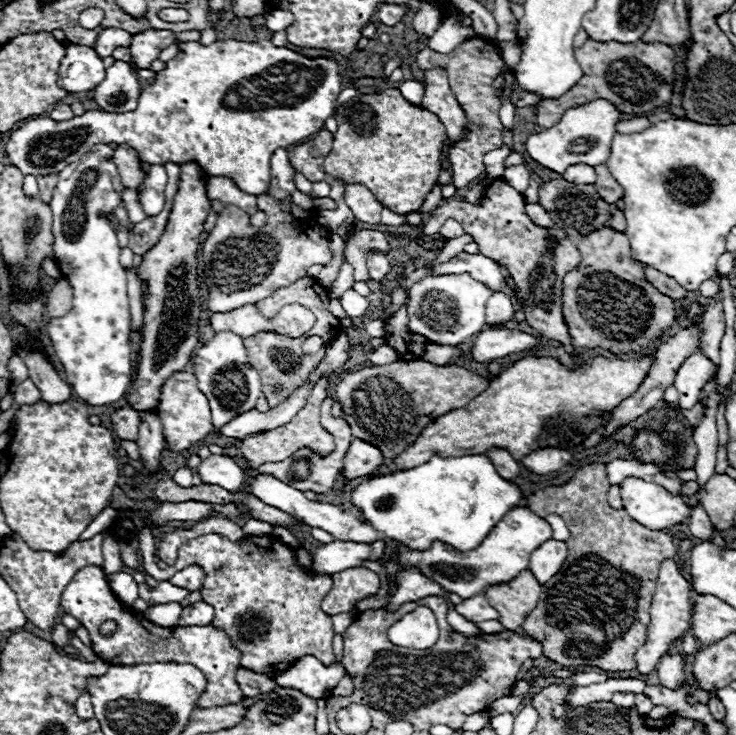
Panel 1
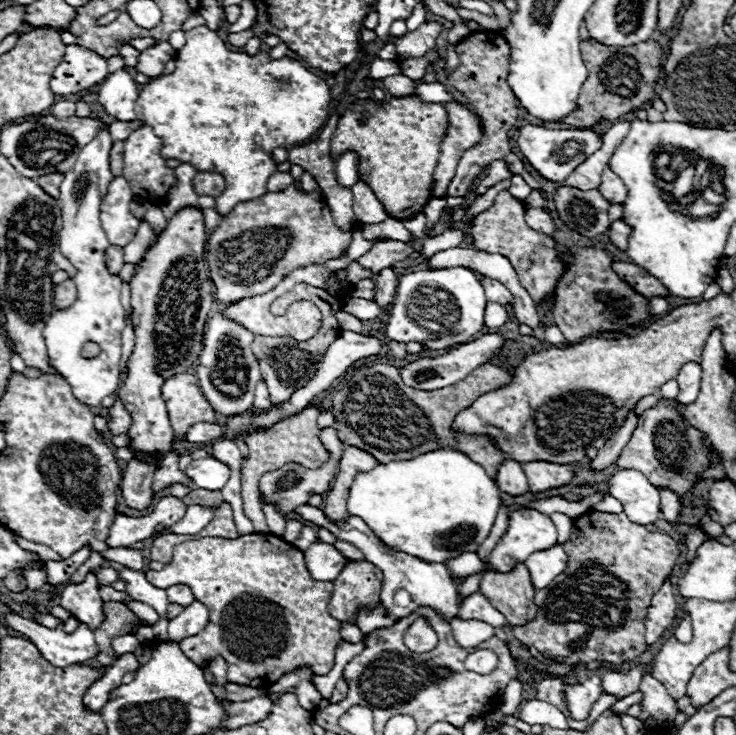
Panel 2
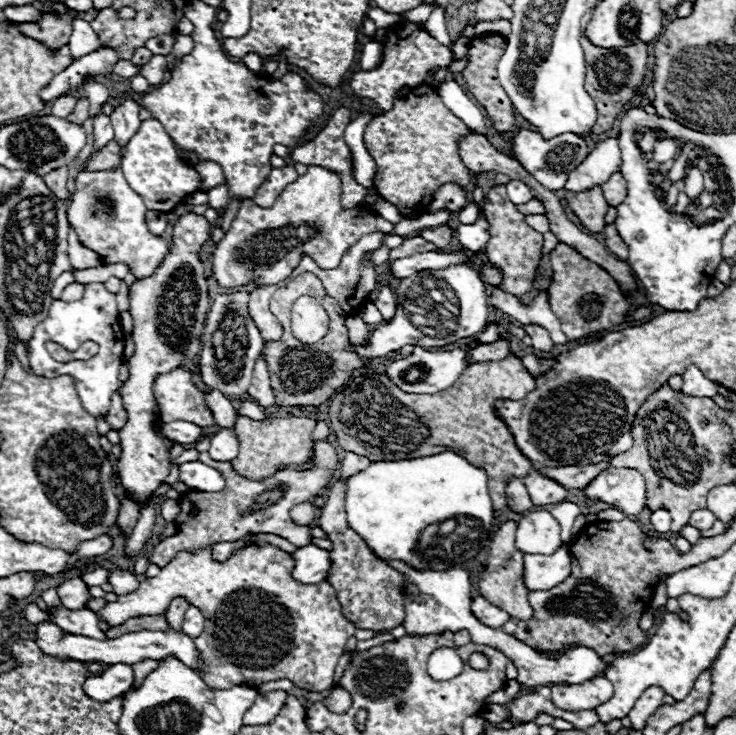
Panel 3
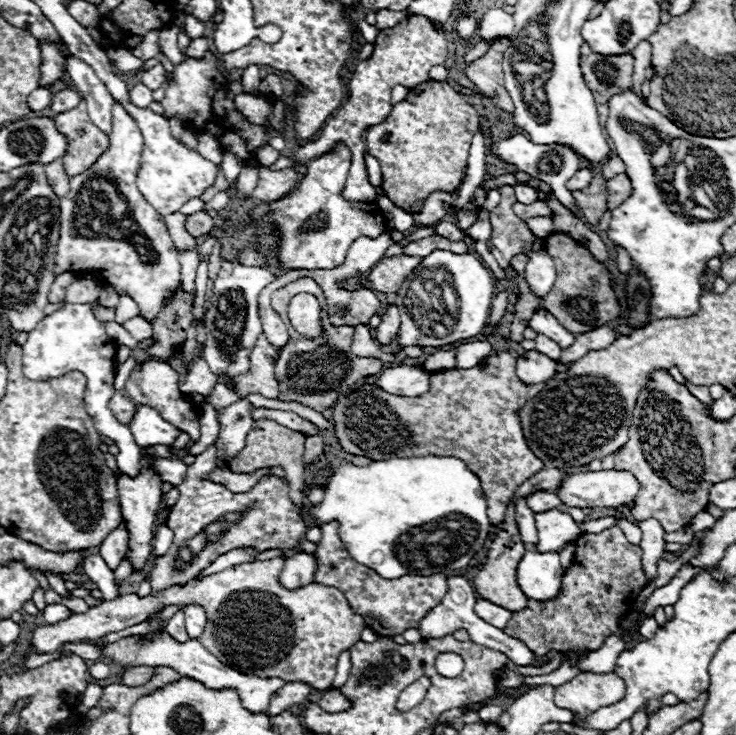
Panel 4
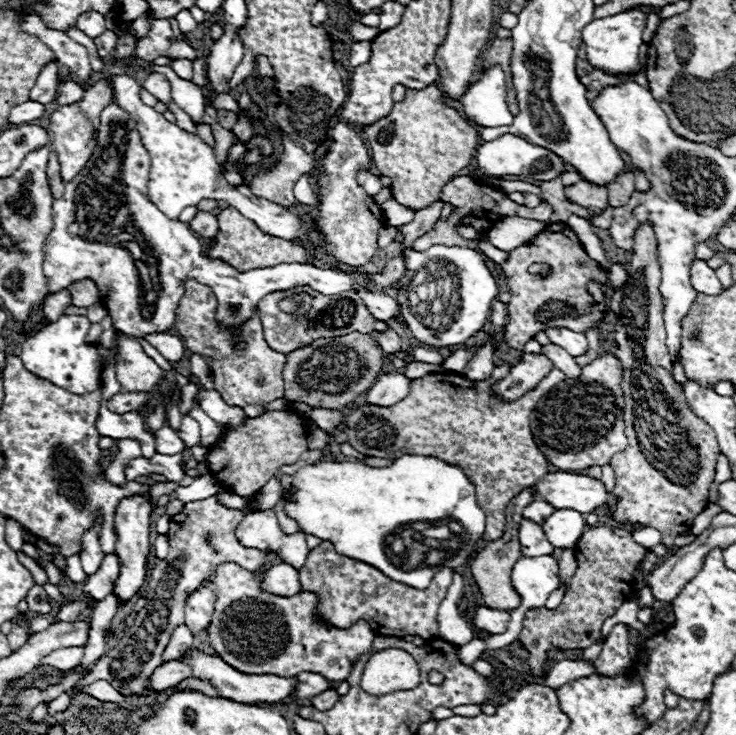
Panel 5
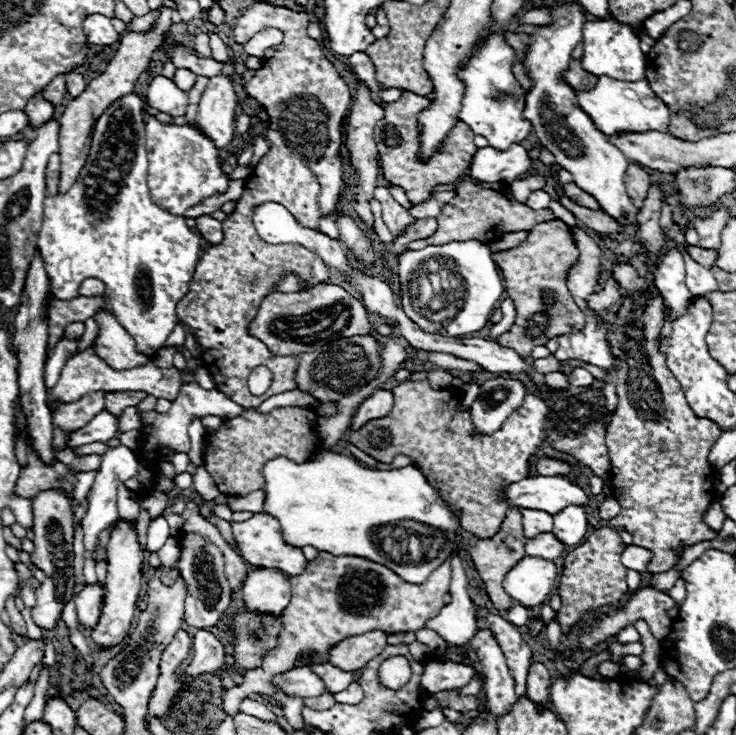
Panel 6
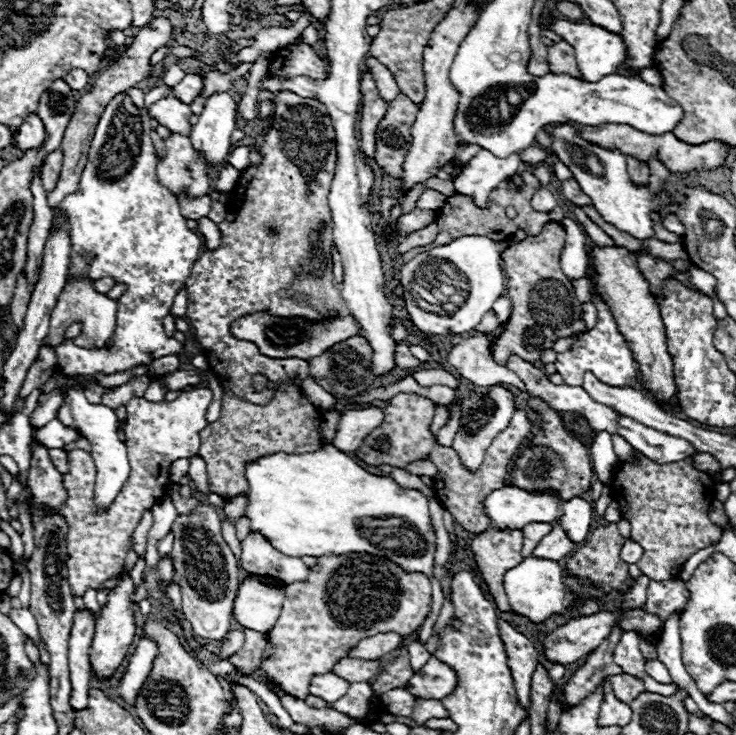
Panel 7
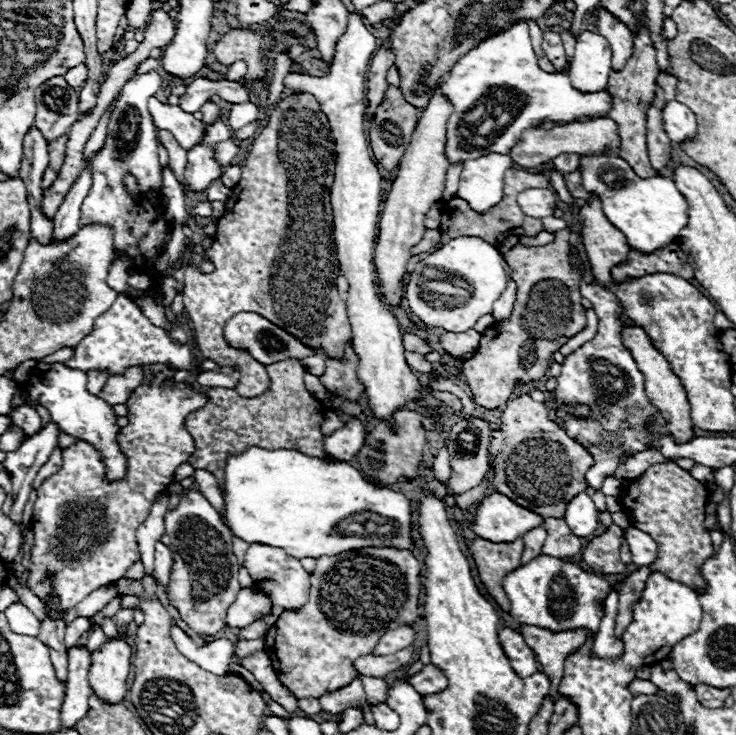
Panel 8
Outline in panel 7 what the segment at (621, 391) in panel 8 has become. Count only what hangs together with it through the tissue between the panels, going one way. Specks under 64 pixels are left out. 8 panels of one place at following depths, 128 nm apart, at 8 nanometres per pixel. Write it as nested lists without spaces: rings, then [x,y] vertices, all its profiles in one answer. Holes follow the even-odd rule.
[[[564,218],[560,224],[566,230],[566,244],[562,248],[560,266],[566,276],[580,278],[588,268],[586,236],[582,232],[582,226],[572,218]],[[592,294],[592,300],[598,308],[596,326],[590,332],[580,334],[574,340],[570,350],[556,354],[556,362],[554,362],[556,370],[558,370],[558,374],[562,374],[562,378],[568,386],[582,386],[582,378],[584,378],[586,370],[590,370],[598,380],[602,380],[610,386],[630,386],[634,382],[634,376],[636,376],[636,362],[632,358],[628,342],[618,332],[618,324],[612,316],[612,312],[608,310],[608,306],[596,294]]]

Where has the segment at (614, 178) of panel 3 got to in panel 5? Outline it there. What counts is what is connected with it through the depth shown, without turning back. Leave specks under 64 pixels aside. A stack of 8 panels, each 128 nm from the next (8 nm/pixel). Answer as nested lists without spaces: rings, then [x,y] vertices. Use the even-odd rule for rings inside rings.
[[[632,172],[620,174],[618,180],[610,182],[610,186],[608,186],[608,204],[612,208],[624,206],[630,200],[630,196],[632,196],[634,190],[636,190],[636,186],[634,186],[634,174]]]

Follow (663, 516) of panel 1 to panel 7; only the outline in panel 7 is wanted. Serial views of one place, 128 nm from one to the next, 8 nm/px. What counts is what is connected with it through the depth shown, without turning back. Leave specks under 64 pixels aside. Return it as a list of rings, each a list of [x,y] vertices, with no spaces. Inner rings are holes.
[[[518,486],[494,490],[484,506],[494,528],[524,528],[526,522],[554,522],[562,512],[560,498],[550,490],[528,492]]]

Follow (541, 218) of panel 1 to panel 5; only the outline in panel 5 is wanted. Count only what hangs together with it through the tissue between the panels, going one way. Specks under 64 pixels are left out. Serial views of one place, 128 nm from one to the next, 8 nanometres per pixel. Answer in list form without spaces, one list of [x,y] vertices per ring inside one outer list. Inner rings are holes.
[[[506,216],[506,218],[496,220],[486,230],[486,236],[490,238],[490,242],[496,248],[512,250],[512,248],[518,248],[520,244],[536,238],[538,230],[542,230],[544,224],[546,222],[528,220],[528,218],[520,218],[520,216]]]

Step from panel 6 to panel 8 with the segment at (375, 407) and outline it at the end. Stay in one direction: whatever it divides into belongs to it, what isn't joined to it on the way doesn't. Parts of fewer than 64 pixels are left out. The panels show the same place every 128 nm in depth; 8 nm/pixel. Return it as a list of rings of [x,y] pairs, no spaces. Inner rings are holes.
[[[352,418],[340,430],[336,430],[326,438],[324,442],[326,456],[348,462],[364,446],[364,438],[366,438],[366,424],[358,418]]]

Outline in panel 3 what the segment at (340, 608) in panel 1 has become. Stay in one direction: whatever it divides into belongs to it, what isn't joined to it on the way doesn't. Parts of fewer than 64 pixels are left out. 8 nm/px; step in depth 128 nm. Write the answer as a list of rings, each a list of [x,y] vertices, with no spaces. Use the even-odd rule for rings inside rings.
[[[346,452],[346,456],[340,462],[340,478],[332,484],[332,490],[328,492],[326,504],[322,506],[322,514],[318,518],[318,526],[328,534],[328,538],[334,542],[334,548],[330,550],[332,558],[332,570],[328,582],[336,588],[342,614],[350,618],[350,622],[356,628],[362,630],[388,630],[404,622],[404,604],[402,604],[402,576],[386,566],[382,560],[378,560],[364,540],[348,526],[346,512],[344,512],[344,496],[346,480],[362,470],[366,470],[372,462],[366,456]]]

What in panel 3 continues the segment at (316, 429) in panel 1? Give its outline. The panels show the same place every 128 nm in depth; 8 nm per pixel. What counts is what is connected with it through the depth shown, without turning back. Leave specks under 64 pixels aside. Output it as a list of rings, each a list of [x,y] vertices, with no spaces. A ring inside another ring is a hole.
[[[240,416],[236,420],[236,434],[240,438],[240,454],[232,460],[234,470],[248,480],[262,480],[274,474],[280,466],[304,464],[314,456],[312,430],[316,422],[312,418],[266,418],[266,420],[250,420]]]

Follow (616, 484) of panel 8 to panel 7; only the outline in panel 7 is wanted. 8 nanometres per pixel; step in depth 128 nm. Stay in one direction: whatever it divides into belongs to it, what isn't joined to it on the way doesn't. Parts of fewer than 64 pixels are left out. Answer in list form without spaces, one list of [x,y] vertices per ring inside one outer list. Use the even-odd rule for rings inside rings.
[[[602,430],[596,434],[596,438],[590,446],[590,456],[592,456],[592,466],[594,466],[598,480],[604,484],[610,484],[610,478],[618,464],[618,456],[612,448],[612,440],[610,440],[608,432]]]

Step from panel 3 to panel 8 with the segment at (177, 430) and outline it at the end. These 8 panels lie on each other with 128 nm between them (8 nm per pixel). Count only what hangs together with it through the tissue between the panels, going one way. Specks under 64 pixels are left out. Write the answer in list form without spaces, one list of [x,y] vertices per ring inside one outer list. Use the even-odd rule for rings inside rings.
[[[48,422],[40,432],[32,434],[16,452],[8,452],[2,462],[12,476],[12,512],[10,518],[18,524],[22,520],[24,504],[30,496],[30,484],[36,478],[40,466],[48,460],[50,452],[58,446],[60,430],[54,422]]]

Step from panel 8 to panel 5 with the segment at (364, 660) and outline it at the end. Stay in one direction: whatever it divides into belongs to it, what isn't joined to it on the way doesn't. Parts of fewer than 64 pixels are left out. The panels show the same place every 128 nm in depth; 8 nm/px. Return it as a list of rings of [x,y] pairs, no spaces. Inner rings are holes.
[[[302,672],[296,676],[298,678],[298,686],[294,690],[294,694],[290,694],[292,700],[300,700],[300,698],[312,698],[314,694],[320,694],[322,690],[328,690],[332,684],[328,680],[324,680],[320,674],[312,674],[312,672]]]

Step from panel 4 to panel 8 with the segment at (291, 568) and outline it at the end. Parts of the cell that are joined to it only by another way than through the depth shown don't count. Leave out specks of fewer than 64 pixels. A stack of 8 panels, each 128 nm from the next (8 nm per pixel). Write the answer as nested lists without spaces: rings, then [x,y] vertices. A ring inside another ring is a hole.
[[[258,586],[242,588],[234,600],[234,606],[230,606],[226,614],[226,624],[244,628],[256,620],[262,620],[270,612],[272,612],[272,600],[266,598],[266,594]]]

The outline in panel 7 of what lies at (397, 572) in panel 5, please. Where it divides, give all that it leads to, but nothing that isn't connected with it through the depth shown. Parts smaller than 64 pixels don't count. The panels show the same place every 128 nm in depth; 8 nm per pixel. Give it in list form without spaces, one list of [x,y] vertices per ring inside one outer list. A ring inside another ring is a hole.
[[[323,444],[318,452],[310,454],[270,454],[264,456],[252,464],[246,466],[248,476],[248,496],[250,504],[246,508],[246,516],[250,518],[250,528],[262,532],[266,538],[270,538],[270,544],[280,550],[282,554],[290,556],[340,556],[348,552],[366,552],[380,558],[390,558],[406,572],[422,572],[432,578],[432,562],[436,550],[436,534],[432,528],[432,518],[428,510],[430,498],[424,496],[420,490],[402,488],[398,486],[390,476],[374,476],[366,472],[362,466],[358,466],[348,454],[342,454],[332,444]],[[364,518],[402,518],[404,522],[412,524],[422,536],[426,543],[426,551],[422,554],[422,562],[418,562],[416,556],[404,556],[394,554],[390,550],[380,550],[374,544],[368,544],[368,540],[360,534],[360,520]]]

